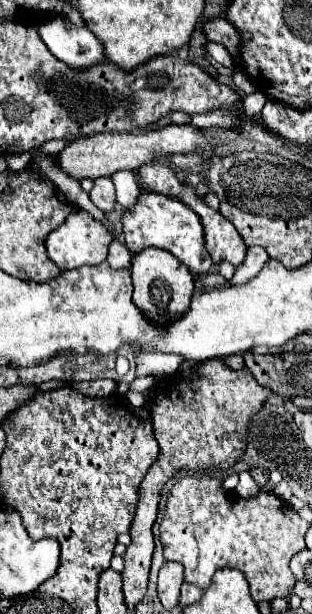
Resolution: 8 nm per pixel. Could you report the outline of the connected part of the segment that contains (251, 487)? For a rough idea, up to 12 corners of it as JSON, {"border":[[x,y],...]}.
{"border":[[247,471],[239,475],[235,487],[241,497],[259,493],[259,485]]}

